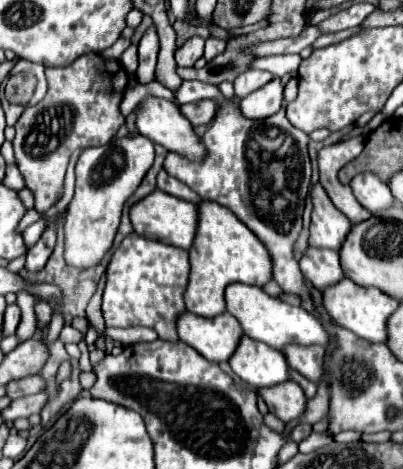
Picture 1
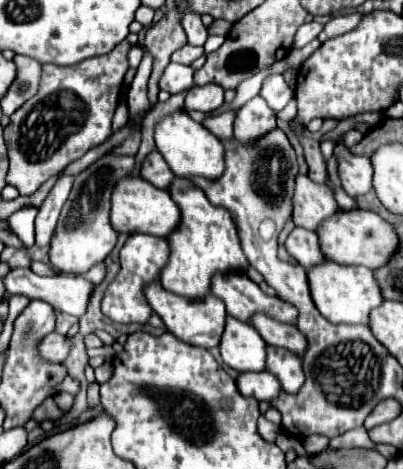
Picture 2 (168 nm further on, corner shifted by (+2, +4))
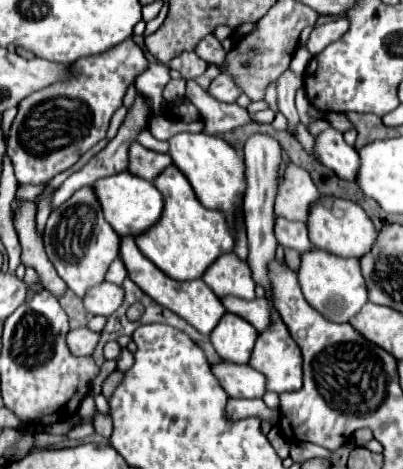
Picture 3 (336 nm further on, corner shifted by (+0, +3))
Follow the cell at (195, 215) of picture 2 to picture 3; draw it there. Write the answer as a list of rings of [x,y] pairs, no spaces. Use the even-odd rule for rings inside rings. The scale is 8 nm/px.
[[[176,165],[166,167],[154,181],[158,191],[164,195],[164,213],[156,227],[142,233],[136,239],[138,249],[148,257],[164,275],[174,281],[194,281],[200,279],[206,269],[224,253],[234,251],[234,235],[228,219],[218,209],[206,209],[192,191],[192,185],[182,175]]]

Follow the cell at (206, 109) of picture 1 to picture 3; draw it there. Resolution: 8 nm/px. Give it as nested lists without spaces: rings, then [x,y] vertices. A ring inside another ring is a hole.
[[[224,73],[224,75],[218,75],[218,77],[210,83],[208,93],[210,93],[214,99],[218,99],[218,101],[224,101],[224,103],[234,103],[234,101],[236,101],[236,97],[238,97],[242,91],[234,85],[232,77]]]

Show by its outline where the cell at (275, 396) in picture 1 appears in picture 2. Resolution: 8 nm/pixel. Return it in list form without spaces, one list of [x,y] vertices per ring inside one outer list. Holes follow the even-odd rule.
[[[240,372],[236,378],[236,388],[242,396],[252,396],[256,400],[270,402],[282,390],[276,376],[270,372]]]

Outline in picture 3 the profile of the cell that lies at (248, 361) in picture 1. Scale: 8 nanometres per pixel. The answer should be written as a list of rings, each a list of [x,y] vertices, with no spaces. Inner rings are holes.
[[[226,313],[210,335],[210,341],[224,361],[246,365],[252,357],[256,337],[258,333],[248,321],[242,321],[234,313]]]

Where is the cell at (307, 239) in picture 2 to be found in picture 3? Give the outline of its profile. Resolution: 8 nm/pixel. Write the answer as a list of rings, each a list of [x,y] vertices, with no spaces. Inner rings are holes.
[[[276,217],[276,239],[282,247],[296,249],[298,253],[306,253],[306,251],[312,249],[310,239],[308,239],[306,223]]]

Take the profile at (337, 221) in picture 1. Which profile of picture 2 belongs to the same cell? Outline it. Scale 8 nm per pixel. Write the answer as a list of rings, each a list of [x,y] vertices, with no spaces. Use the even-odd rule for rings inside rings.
[[[298,176],[294,186],[292,222],[306,230],[316,226],[338,210],[332,190],[326,184],[314,184],[308,176]]]

